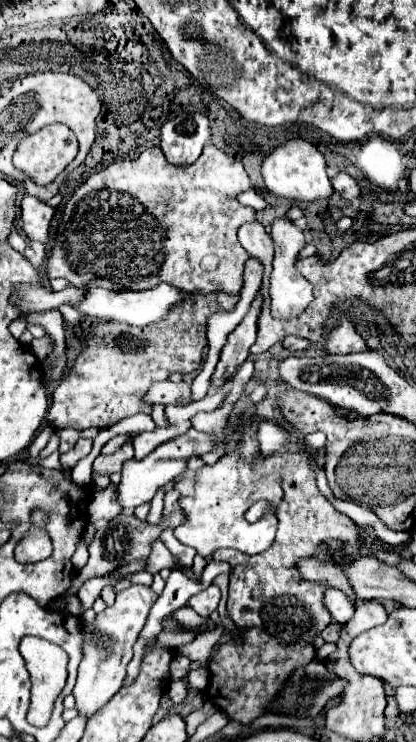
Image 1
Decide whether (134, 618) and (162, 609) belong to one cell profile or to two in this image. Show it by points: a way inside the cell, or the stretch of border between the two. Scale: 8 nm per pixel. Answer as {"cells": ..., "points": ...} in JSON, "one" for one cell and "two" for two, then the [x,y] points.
{"cells":"two","points":[[124,685],[128,674],[128,665],[134,658],[134,645],[138,642],[139,634],[145,627],[149,612],[157,601],[158,596]]}

